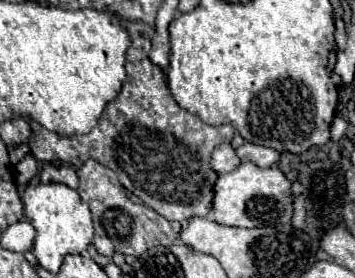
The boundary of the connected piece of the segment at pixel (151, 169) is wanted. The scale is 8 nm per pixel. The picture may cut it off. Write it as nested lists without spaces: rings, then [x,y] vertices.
[[[122,20],[122,26],[128,30],[132,46],[126,52],[128,78],[118,98],[106,106],[98,124],[84,136],[66,138],[30,120],[30,152],[40,162],[62,162],[76,168],[94,158],[114,170],[128,192],[142,198],[146,206],[170,222],[206,216],[212,208],[212,188],[218,178],[210,168],[210,152],[218,144],[230,142],[236,130],[232,126],[204,124],[196,114],[180,108],[170,94],[166,74],[148,60],[154,30],[144,22],[132,20]]]

